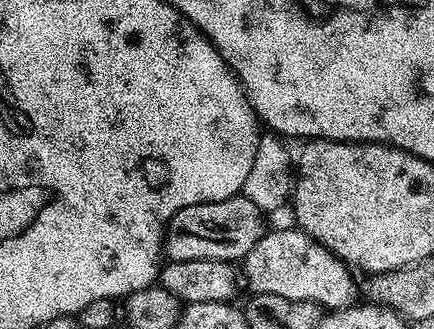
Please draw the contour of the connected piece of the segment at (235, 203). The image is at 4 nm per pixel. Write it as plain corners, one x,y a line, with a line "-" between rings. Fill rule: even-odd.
238,194
220,200
219,202
207,202
206,204
196,204
187,206
179,210
169,219
169,226
165,229
165,243
163,252
169,260
228,260
230,262
244,261
245,255
259,242
259,238
267,231
266,213
262,212
255,202
248,200
244,194

